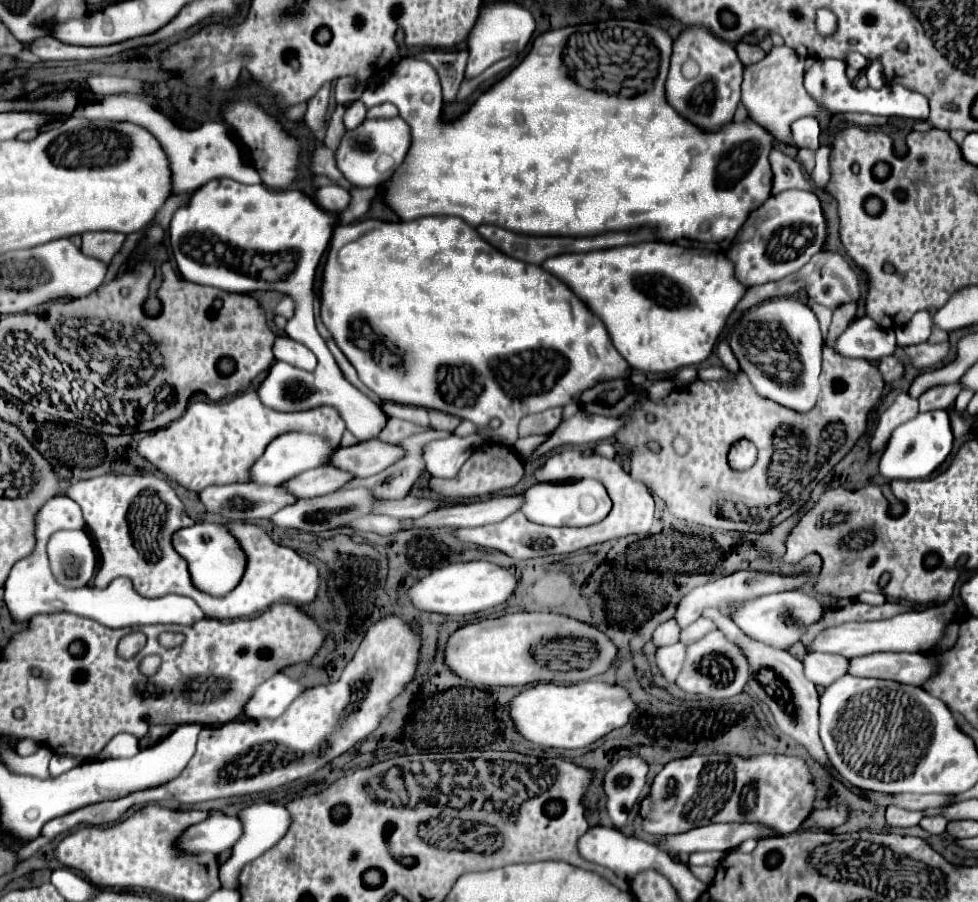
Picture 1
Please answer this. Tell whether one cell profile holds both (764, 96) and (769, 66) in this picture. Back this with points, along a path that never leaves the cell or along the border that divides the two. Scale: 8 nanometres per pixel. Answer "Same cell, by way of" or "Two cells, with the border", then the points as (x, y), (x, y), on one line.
Same cell, by way of (771, 81)

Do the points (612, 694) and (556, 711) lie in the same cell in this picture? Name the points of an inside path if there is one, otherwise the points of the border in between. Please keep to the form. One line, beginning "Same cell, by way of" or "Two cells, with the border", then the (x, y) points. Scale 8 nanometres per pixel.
Same cell, by way of (587, 700)

